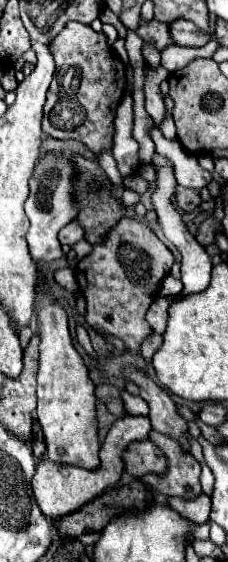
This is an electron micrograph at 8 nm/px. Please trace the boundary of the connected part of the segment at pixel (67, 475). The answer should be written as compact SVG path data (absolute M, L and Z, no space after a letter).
M125 416L119 418L111 430L107 432L105 442L101 444L99 450L99 458L101 458L101 466L97 470L85 470L79 466L67 466L67 464L55 464L51 460L41 460L37 464L37 472L33 476L33 494L35 500L39 504L39 508L43 510L43 514L47 518L61 518L63 514L71 514L73 510L81 508L83 504L87 504L91 498L99 496L101 492L105 492L105 488L113 488L121 482L121 474L123 474L123 450L125 446L129 446L135 440L147 440L151 432L151 422L147 416Z

